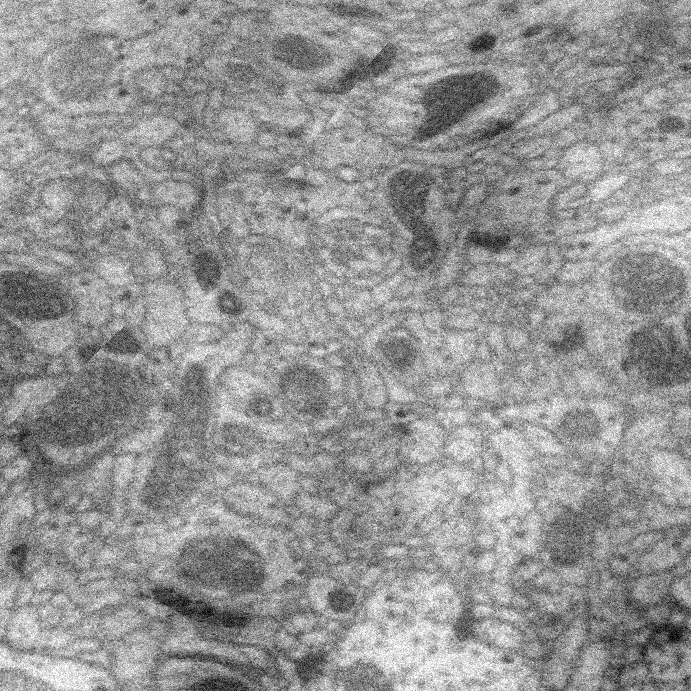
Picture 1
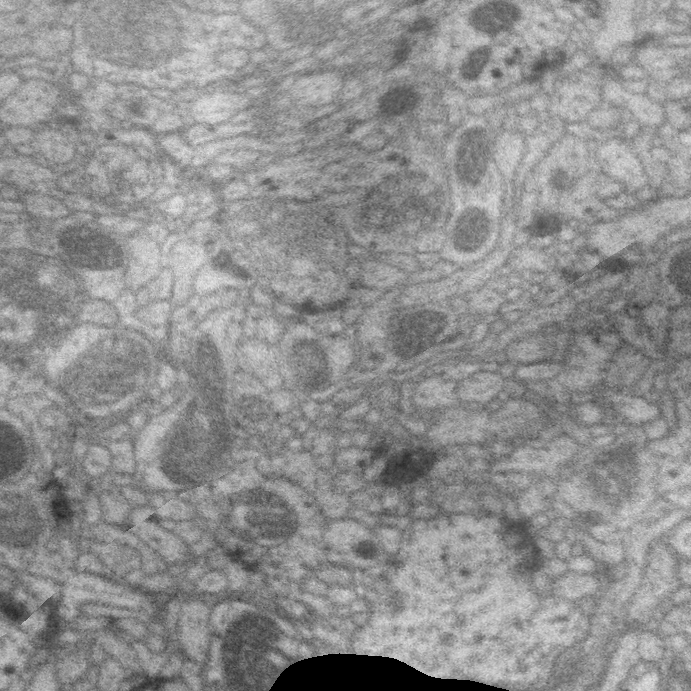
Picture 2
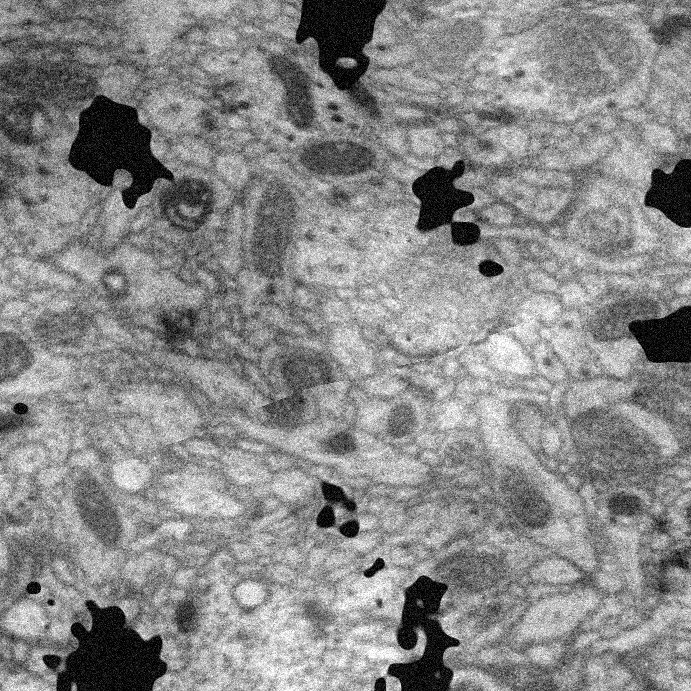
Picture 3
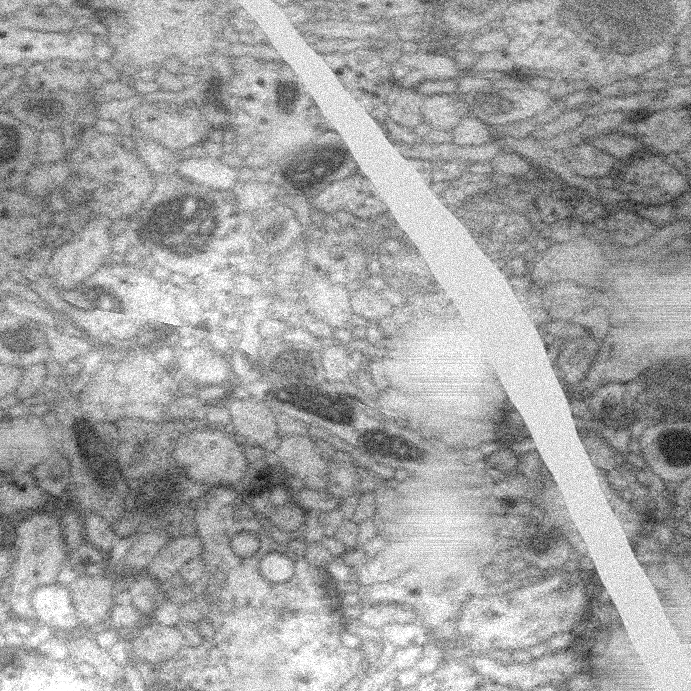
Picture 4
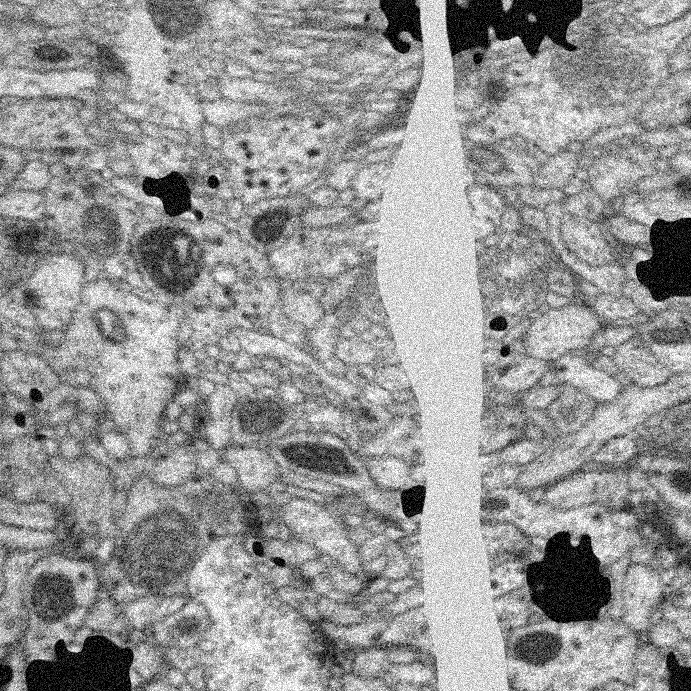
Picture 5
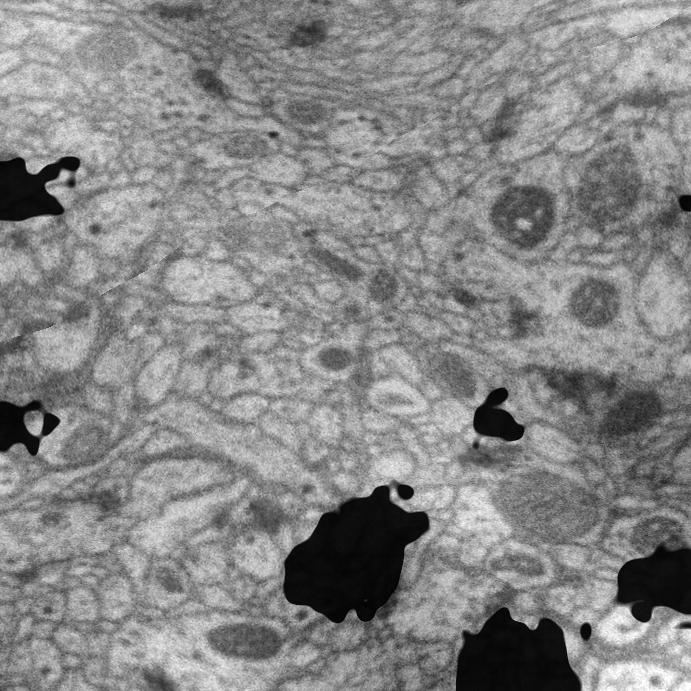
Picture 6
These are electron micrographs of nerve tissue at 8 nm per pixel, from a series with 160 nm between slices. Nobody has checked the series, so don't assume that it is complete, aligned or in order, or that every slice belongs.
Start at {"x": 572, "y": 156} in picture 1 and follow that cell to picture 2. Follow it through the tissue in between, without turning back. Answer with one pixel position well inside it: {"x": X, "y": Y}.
{"x": 618, "y": 159}

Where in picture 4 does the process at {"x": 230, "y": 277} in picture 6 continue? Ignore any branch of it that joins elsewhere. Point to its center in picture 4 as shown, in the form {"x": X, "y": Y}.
{"x": 580, "y": 259}

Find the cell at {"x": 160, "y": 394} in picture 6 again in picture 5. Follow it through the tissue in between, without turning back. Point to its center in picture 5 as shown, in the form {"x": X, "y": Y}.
{"x": 575, "y": 371}

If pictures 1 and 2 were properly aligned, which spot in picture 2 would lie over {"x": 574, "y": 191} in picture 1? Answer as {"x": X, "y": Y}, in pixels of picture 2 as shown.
{"x": 606, "y": 174}

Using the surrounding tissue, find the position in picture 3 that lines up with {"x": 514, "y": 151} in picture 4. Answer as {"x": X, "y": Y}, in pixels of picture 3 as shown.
{"x": 488, "y": 197}

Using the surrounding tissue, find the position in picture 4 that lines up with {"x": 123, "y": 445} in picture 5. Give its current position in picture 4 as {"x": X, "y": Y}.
{"x": 110, "y": 405}

